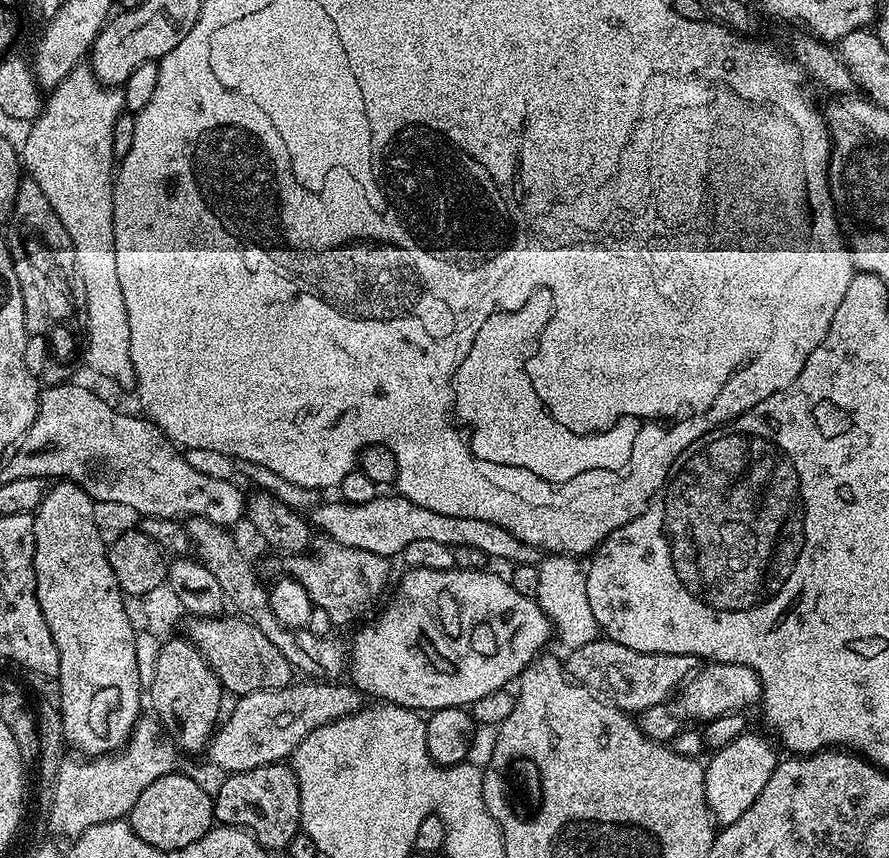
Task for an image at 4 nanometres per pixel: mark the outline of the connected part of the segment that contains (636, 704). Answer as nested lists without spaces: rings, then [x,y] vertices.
[[[597,638],[594,642],[586,642],[586,646],[578,646],[567,653],[566,672],[571,679],[589,688],[591,692],[599,694],[609,704],[629,714],[638,714],[650,706],[658,706],[665,703],[668,695],[675,693],[697,671],[698,660],[695,656],[687,655],[683,652],[639,652],[630,650],[630,646],[622,646],[618,642],[607,638]]]

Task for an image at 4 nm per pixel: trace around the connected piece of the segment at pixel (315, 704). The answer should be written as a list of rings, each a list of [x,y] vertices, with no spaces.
[[[293,682],[287,688],[246,694],[235,701],[232,713],[223,717],[206,747],[206,754],[224,774],[245,772],[258,766],[287,761],[302,738],[306,738],[306,734],[338,718],[352,716],[362,707],[362,693],[351,683],[304,683],[308,684]]]

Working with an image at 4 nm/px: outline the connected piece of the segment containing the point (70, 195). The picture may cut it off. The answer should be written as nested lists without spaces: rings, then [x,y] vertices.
[[[81,62],[74,70],[70,70],[70,74],[66,74],[66,78],[62,78],[62,82],[58,82],[58,86],[51,88],[39,116],[31,121],[29,128],[32,129],[29,130],[28,137],[24,140],[24,148],[22,144],[22,168],[31,180],[38,182],[38,186],[42,186],[42,194],[46,194],[50,206],[54,206],[54,214],[58,214],[62,226],[66,226],[66,234],[70,234],[70,242],[74,242],[76,268],[80,272],[82,286],[86,290],[86,310],[83,315],[88,319],[88,364],[94,371],[101,372],[106,379],[131,389],[136,383],[136,375],[130,358],[130,322],[126,318],[126,298],[122,298],[122,286],[118,286],[118,258],[114,254],[114,198],[112,197],[114,187],[114,157],[112,154],[114,150],[114,122],[118,122],[118,118],[125,110],[123,87],[101,84],[91,67],[87,63]]]

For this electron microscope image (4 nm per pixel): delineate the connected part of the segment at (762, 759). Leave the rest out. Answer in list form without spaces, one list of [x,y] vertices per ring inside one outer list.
[[[744,731],[741,736],[734,738],[734,742],[730,742],[730,746],[715,749],[711,753],[712,761],[707,761],[704,770],[706,802],[717,825],[738,822],[738,818],[742,818],[742,814],[746,814],[746,810],[754,806],[754,798],[762,794],[762,786],[770,782],[770,774],[774,774],[776,769],[778,755],[776,756],[777,749],[773,741],[767,735],[759,736],[752,731]]]

